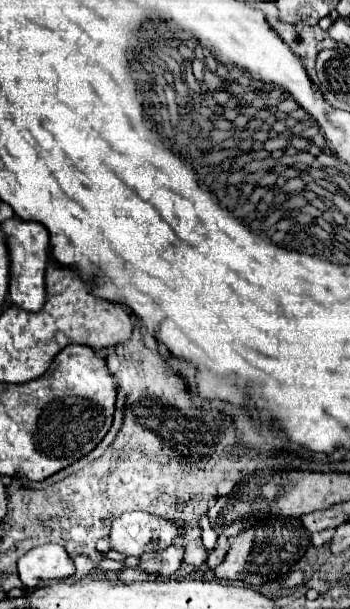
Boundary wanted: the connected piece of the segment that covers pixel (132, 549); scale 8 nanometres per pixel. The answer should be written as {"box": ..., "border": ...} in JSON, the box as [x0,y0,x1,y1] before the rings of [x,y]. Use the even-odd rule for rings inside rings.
{"box":[109,511,181,557],"border":[[[133,511],[113,521],[109,543],[119,553],[139,557],[143,553],[169,547],[179,535],[181,529],[177,523],[171,523],[171,519]]]}

